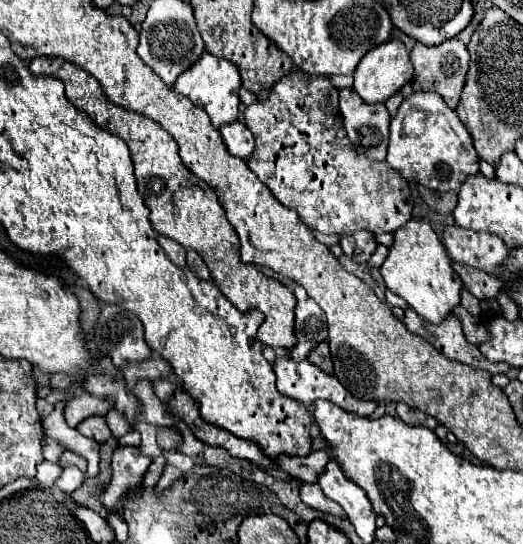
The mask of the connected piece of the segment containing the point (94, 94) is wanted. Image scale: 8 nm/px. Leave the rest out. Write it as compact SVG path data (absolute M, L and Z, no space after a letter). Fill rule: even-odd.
M37 57L29 63L29 69L33 75L53 75L65 83L65 95L67 99L81 111L85 111L101 129L121 137L129 151L131 159L135 163L135 177L137 177L137 189L141 197L145 199L145 205L149 207L151 215L149 221L153 229L165 237L171 237L173 241L181 243L185 249L195 249L201 253L203 261L207 263L213 281L217 287L229 297L229 301L241 309L261 309L265 313L265 323L259 327L259 341L263 345L269 345L273 349L285 349L289 351L295 345L295 333L293 333L293 321L295 321L295 295L281 285L275 279L265 277L257 267L241 263L239 259L239 237L231 223L227 221L223 207L213 193L213 189L199 177L187 171L183 165L179 153L177 153L177 141L163 131L153 119L147 119L145 115L139 115L135 111L127 111L115 103L111 103L101 83L83 71L81 67L59 59L59 57Z

